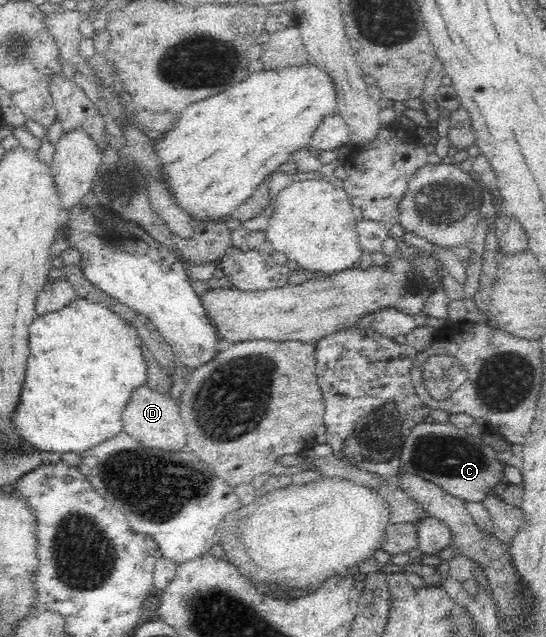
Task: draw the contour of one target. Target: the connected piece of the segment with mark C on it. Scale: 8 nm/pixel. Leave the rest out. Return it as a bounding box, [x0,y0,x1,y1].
[400,422,507,502]

